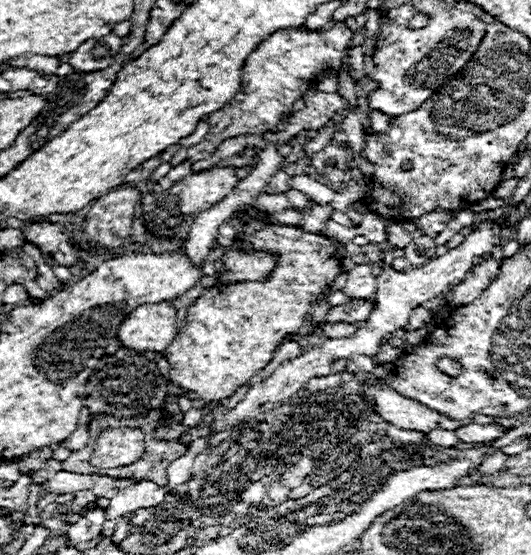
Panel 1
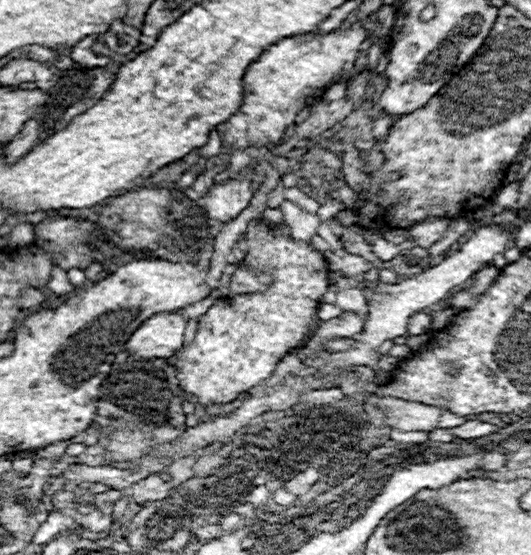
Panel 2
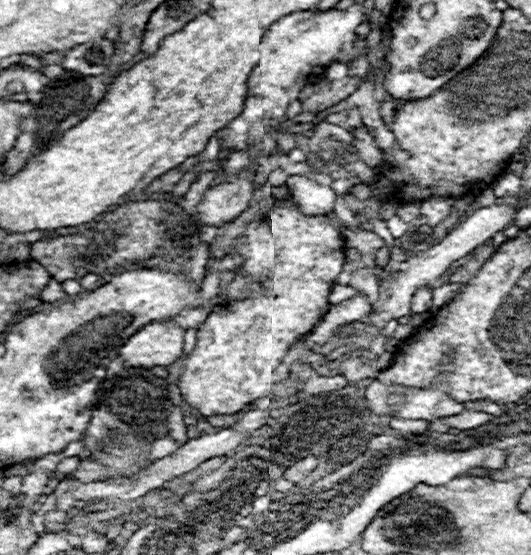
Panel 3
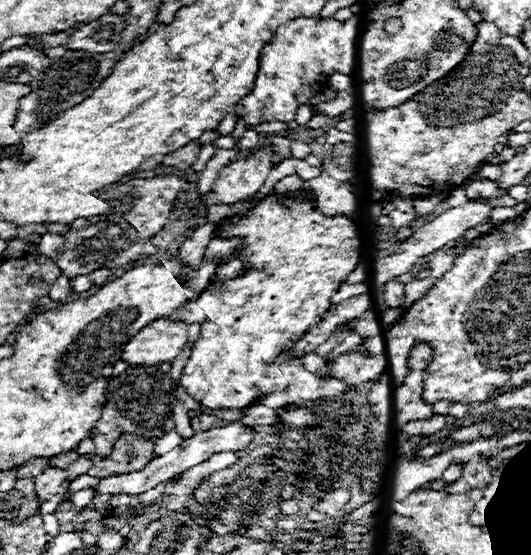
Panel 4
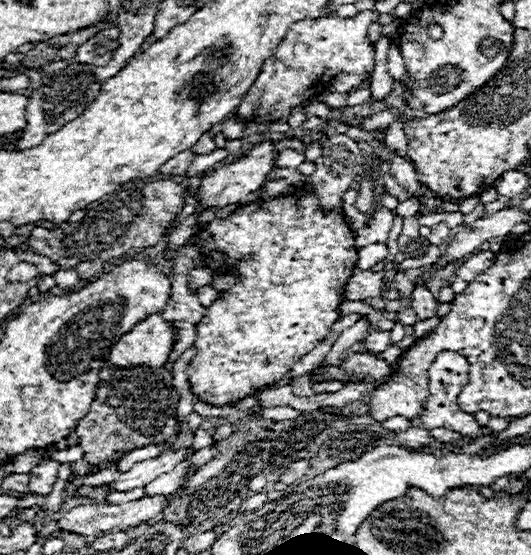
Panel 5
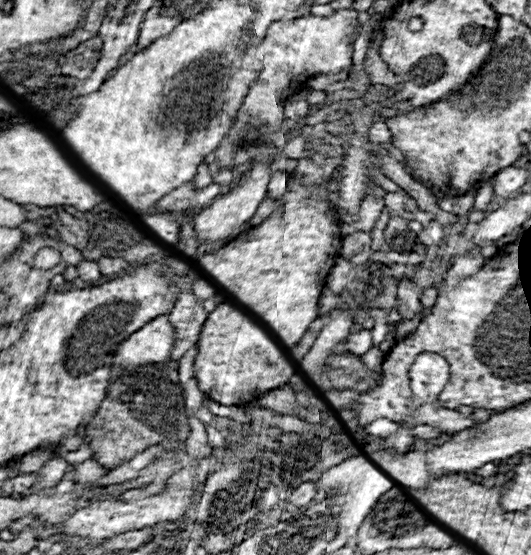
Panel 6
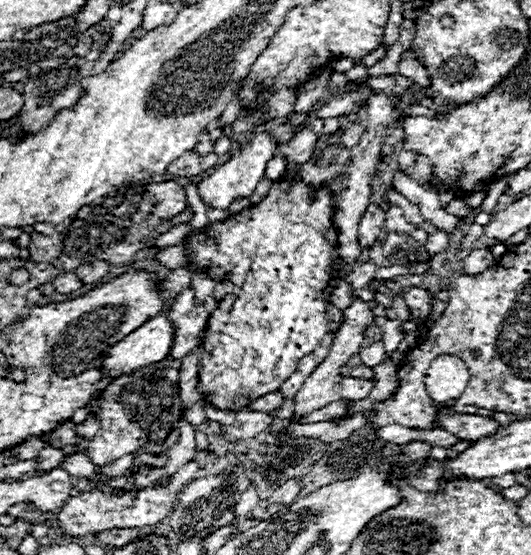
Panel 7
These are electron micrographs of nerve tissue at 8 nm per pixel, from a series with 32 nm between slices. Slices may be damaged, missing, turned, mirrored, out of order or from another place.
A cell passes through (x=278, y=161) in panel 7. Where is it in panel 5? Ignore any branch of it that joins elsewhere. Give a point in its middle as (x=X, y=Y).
(x=289, y=159)

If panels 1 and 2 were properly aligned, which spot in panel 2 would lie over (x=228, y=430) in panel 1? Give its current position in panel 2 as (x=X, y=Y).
(x=230, y=434)

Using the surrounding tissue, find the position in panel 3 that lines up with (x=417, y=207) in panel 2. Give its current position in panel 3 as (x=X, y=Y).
(x=425, y=187)

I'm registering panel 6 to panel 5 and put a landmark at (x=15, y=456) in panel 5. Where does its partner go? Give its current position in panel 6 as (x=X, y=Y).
(x=20, y=458)

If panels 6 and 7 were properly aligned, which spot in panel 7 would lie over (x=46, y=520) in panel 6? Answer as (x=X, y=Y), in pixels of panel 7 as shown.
(x=42, y=505)

